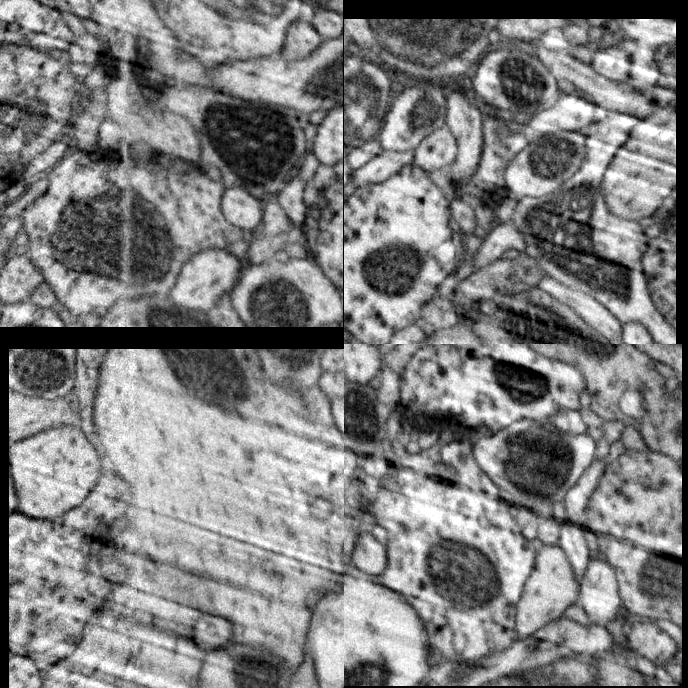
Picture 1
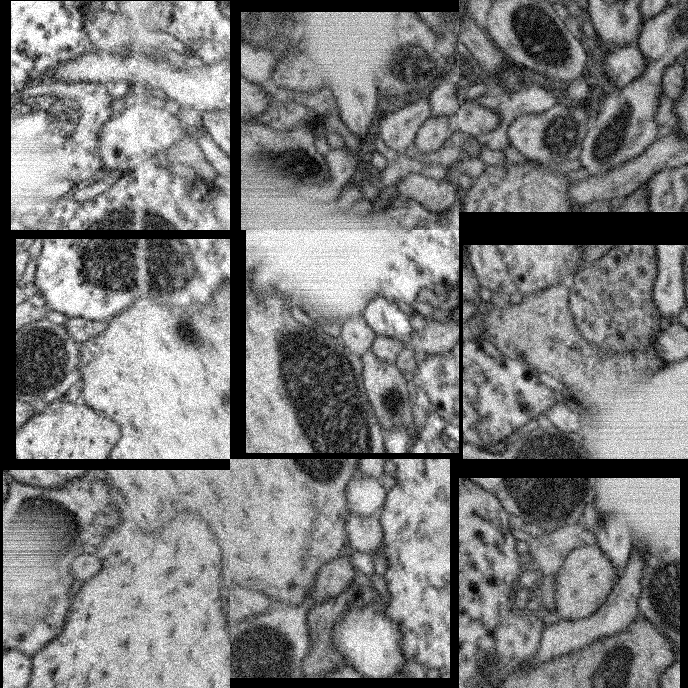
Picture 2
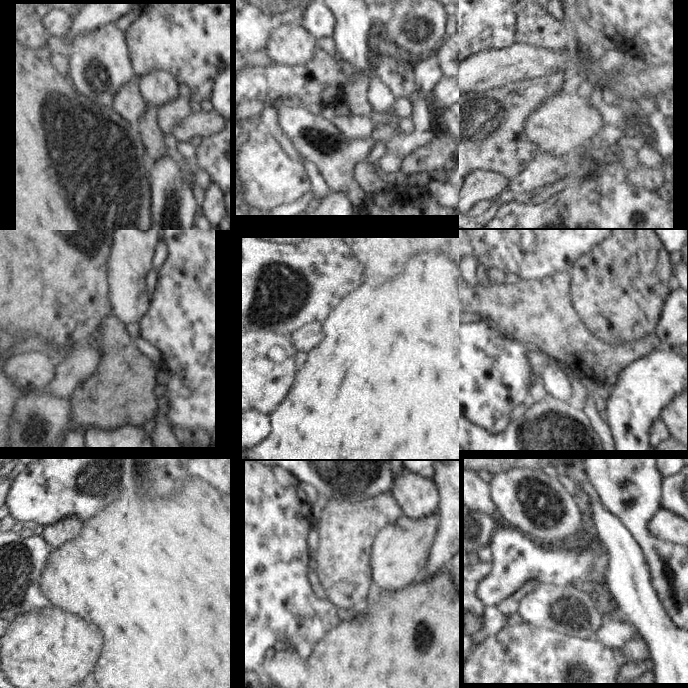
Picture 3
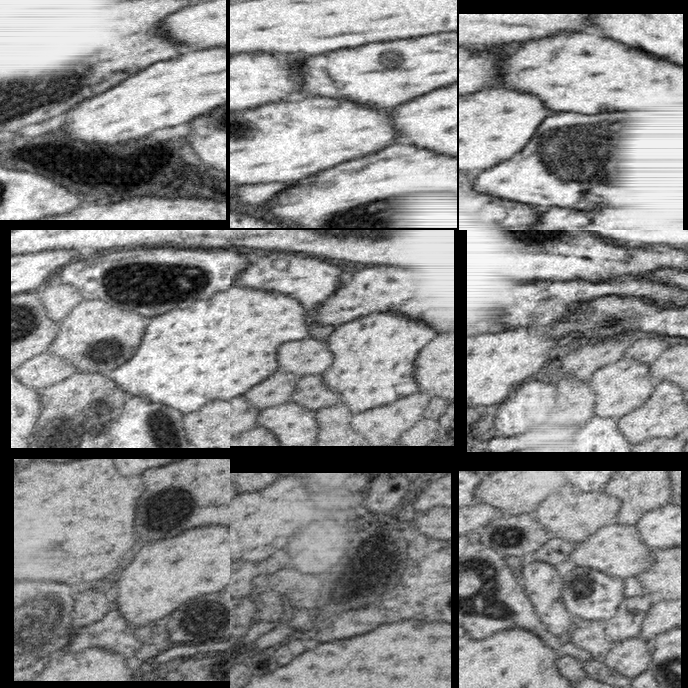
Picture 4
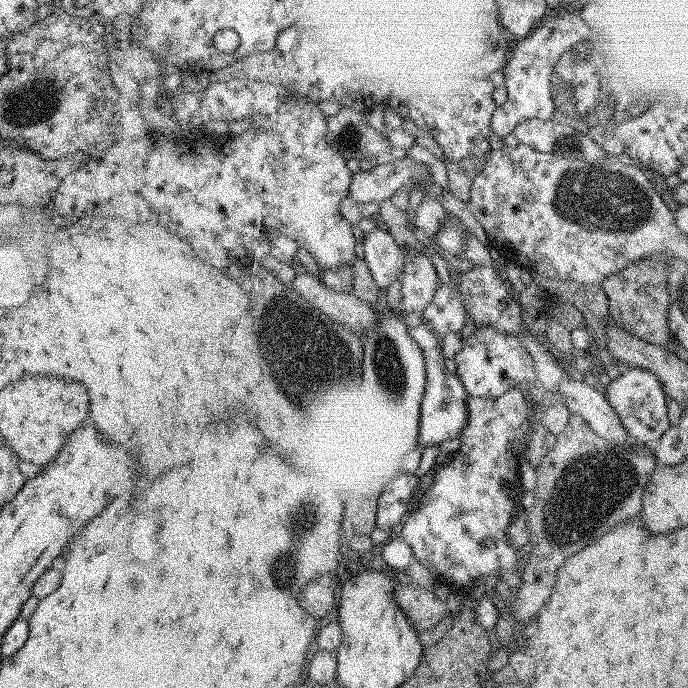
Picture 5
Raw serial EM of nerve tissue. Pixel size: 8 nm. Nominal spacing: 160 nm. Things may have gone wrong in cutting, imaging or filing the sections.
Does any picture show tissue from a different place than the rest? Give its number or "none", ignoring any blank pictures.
4

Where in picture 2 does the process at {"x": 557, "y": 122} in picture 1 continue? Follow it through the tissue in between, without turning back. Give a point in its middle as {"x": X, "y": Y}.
{"x": 626, "y": 65}

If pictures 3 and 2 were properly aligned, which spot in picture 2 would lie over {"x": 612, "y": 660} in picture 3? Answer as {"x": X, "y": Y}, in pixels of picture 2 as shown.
{"x": 606, "y": 189}

